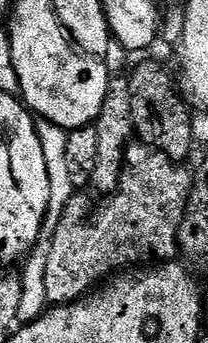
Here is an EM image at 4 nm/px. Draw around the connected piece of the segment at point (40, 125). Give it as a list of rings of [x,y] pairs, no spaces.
[[[43,118],[36,120],[35,130],[41,140],[42,153],[45,155],[46,172],[49,177],[50,201],[40,237],[36,241],[34,249],[31,250],[26,258],[25,264],[27,265],[25,269],[21,271],[22,293],[16,317],[17,323],[21,325],[31,324],[46,312],[49,302],[45,295],[44,277],[45,265],[49,257],[49,247],[52,246],[51,237],[57,227],[57,223],[60,222],[61,215],[64,214],[64,209],[68,205],[69,199],[75,196],[75,190],[69,178],[65,154],[68,132],[60,128],[59,125],[53,124],[52,121],[47,121]]]

